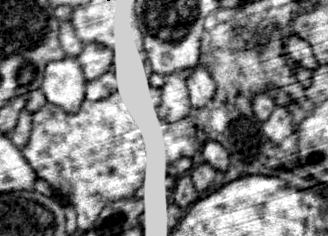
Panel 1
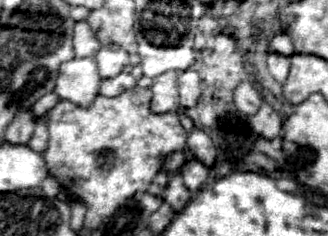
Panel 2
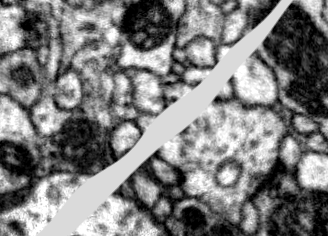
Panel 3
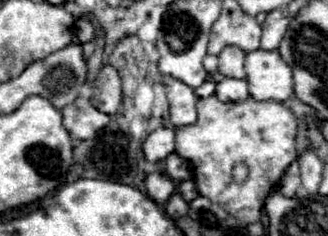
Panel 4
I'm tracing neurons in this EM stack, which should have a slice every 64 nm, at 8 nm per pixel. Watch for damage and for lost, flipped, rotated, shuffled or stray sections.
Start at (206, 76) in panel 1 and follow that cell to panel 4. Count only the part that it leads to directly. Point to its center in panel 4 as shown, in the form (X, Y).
(161, 105)

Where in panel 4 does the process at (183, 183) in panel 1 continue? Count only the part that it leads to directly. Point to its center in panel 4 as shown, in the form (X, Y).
(178, 207)

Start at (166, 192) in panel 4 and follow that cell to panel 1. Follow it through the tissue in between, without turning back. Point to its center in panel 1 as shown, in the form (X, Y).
(202, 176)

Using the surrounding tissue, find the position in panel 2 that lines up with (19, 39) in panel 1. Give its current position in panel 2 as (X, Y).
(34, 40)

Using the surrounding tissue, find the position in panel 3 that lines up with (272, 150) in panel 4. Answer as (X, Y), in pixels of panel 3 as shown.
(258, 150)

